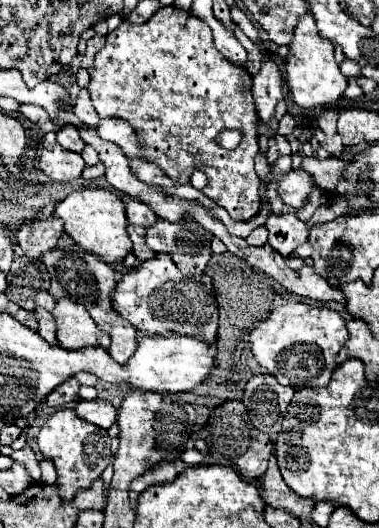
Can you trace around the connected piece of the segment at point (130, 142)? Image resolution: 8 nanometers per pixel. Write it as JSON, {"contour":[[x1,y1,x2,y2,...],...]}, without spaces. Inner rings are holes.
{"contour":[[117,118,102,119,97,130,99,130,101,138,119,144,127,156,135,156,139,160,145,160,145,156,143,156,145,148,141,144,137,132,126,120]]}

